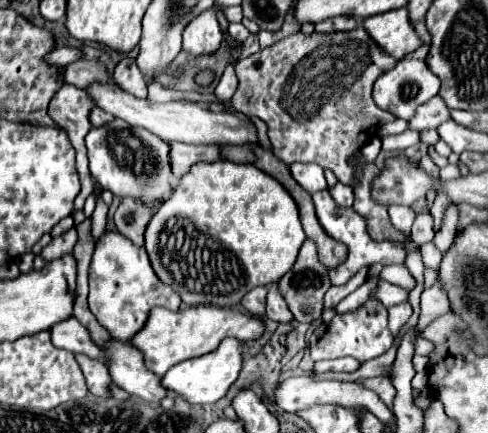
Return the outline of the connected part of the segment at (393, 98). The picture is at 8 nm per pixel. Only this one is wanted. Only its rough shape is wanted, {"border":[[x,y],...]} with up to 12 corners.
{"border":[[403,58],[373,86],[379,108],[409,120],[439,92],[425,60]]}

